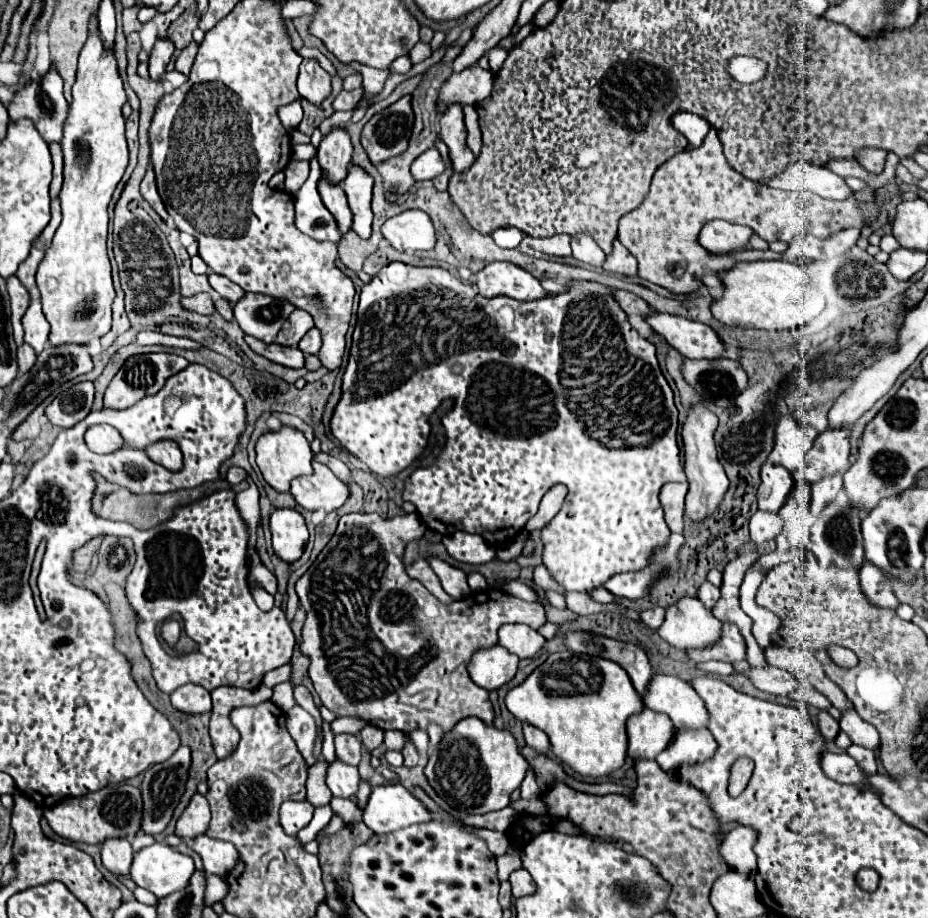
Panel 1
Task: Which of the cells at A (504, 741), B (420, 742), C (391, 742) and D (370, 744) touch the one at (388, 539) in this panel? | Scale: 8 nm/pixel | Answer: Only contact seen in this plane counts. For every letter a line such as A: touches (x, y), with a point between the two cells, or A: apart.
A: touches (467, 717)
B: touches (418, 730)
C: touches (397, 729)
D: touches (376, 726)

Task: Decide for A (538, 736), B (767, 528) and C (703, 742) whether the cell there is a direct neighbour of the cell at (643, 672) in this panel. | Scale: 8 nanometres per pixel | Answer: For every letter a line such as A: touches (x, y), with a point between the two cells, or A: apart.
A: apart
B: apart
C: apart

